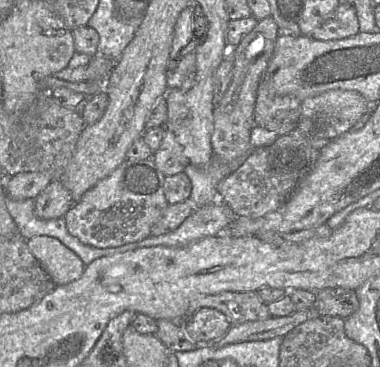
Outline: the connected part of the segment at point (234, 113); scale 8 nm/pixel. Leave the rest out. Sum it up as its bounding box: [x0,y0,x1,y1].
[211,16,279,161]

